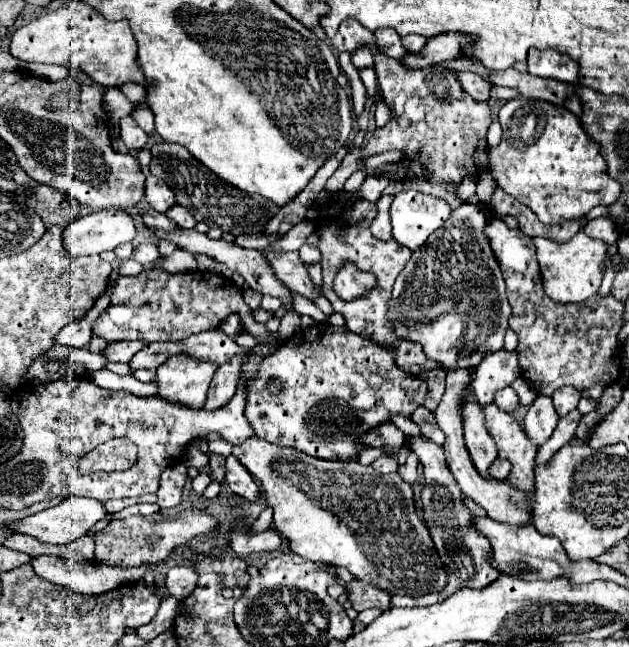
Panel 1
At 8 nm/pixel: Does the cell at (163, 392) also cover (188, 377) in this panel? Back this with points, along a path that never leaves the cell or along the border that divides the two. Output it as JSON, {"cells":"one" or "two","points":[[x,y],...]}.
{"cells":"one","points":[[176,386]]}

